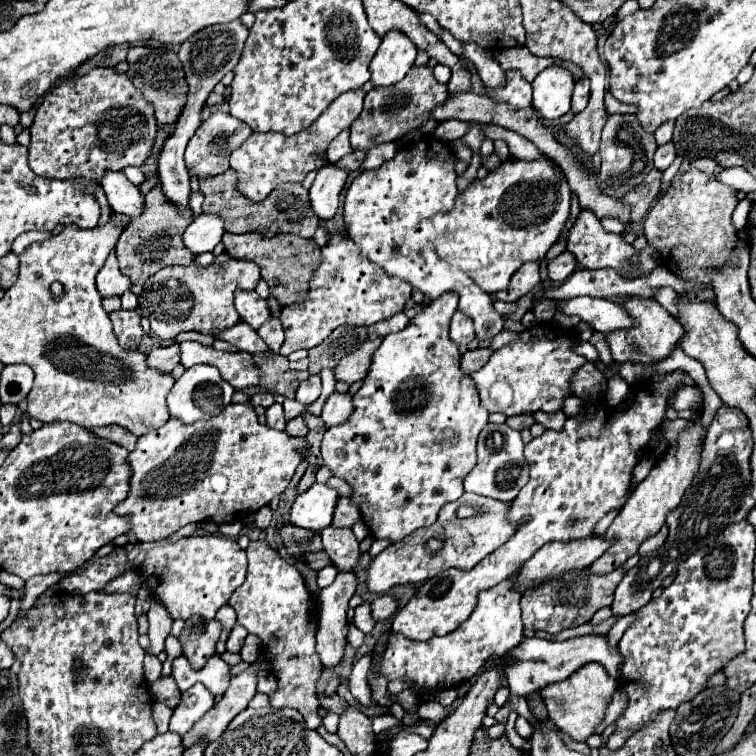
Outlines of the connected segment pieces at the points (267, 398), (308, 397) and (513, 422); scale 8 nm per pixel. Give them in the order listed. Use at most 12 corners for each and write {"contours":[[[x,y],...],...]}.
{"contours":[[[267,391],[251,395],[253,407],[271,407],[275,397]],[[311,375],[297,389],[297,401],[311,405],[321,395],[321,377]],[[515,415],[507,425],[523,431],[535,423],[533,415]]]}

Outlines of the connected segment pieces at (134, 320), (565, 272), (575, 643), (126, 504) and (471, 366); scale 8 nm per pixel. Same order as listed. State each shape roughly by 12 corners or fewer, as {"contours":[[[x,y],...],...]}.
{"contours":[[[139,311],[109,313],[123,349],[133,351],[143,339]],[[563,251],[547,265],[551,281],[565,281],[577,269],[577,261]],[[525,637],[505,657],[515,696],[599,661],[617,679],[623,657],[607,637]],[[231,403],[129,453],[141,543],[241,523],[287,489],[305,439]],[[491,349],[467,351],[461,357],[461,369],[471,375],[487,363]]]}

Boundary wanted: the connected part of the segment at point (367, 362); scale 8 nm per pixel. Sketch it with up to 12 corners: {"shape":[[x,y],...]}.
{"shape":[[367,339],[335,367],[337,381],[367,377],[381,339]]}

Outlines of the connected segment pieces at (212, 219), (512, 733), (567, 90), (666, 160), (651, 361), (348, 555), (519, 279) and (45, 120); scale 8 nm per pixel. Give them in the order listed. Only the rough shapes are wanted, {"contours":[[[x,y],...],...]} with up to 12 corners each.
{"contours":[[[197,215],[183,233],[195,255],[213,251],[225,233],[219,215]],[[511,711],[506,721],[506,735],[510,743],[522,751],[530,750],[528,740],[514,729],[518,715]],[[551,65],[533,81],[533,107],[559,119],[571,107],[573,75]],[[671,143],[657,147],[655,167],[665,171],[675,159]],[[655,299],[619,301],[635,325],[605,333],[615,363],[655,365],[685,333]],[[325,527],[321,541],[333,565],[355,571],[359,543],[351,529]],[[525,263],[499,301],[517,301],[541,283],[539,263]],[[103,67],[41,97],[29,167],[95,179],[141,167],[155,111]]]}

